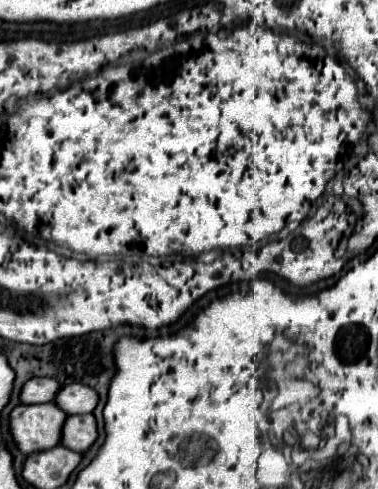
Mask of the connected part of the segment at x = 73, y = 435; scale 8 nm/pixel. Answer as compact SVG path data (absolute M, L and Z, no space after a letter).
M80 414L80 416L68 416L66 424L62 428L62 446L74 450L74 452L86 452L94 440L96 440L96 420L94 414Z

